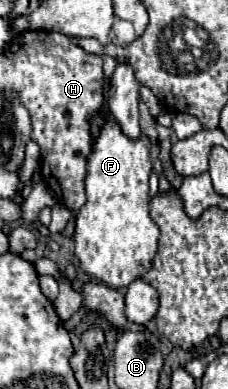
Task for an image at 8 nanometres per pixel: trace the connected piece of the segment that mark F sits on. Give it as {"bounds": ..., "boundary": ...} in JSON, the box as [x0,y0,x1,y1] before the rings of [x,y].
{"bounds":[75,121,159,289],"boundary":[[[107,121],[99,135],[93,141],[93,151],[87,157],[87,177],[85,177],[85,193],[87,201],[77,211],[77,227],[75,227],[75,257],[79,259],[81,269],[89,277],[97,277],[113,289],[123,289],[139,275],[143,275],[153,255],[157,253],[159,229],[149,217],[149,175],[151,175],[151,139],[147,135],[139,135],[137,139],[127,137],[117,121]]]}

